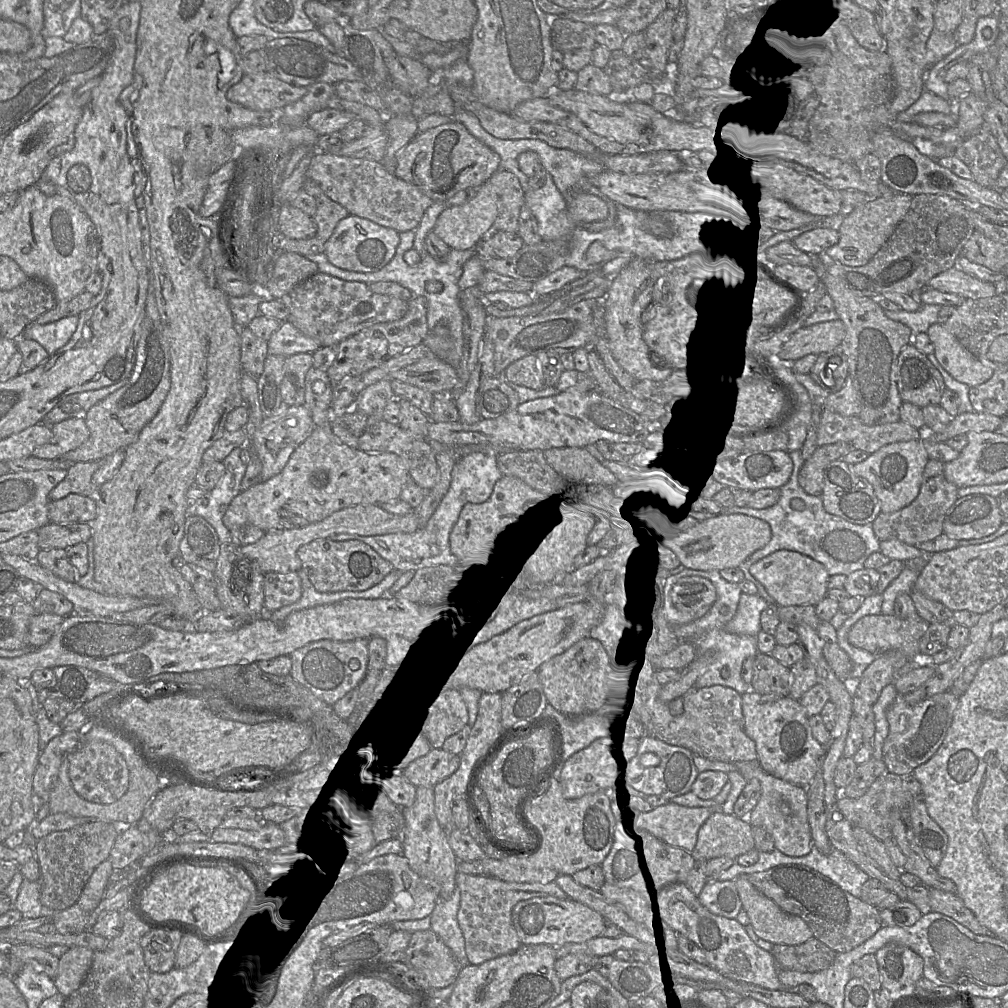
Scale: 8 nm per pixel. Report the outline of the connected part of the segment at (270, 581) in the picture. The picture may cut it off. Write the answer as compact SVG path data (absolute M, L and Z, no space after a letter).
M268 572L264 575L264 607L274 612L295 603L302 595L301 580L297 572Z

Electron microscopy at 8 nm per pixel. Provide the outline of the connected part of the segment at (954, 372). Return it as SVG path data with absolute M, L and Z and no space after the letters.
M935 323L927 330L934 345L934 354L941 366L957 381L969 387L988 381L994 373L961 345L942 323Z

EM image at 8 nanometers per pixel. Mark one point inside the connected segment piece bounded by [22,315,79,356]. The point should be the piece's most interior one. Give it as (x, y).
(52, 336)

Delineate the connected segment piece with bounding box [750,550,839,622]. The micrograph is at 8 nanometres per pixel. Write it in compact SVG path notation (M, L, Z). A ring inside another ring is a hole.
M778 550L750 566L750 573L766 589L779 607L813 605L818 618L830 622L839 611L839 603L827 595L830 578L824 565L791 550Z

